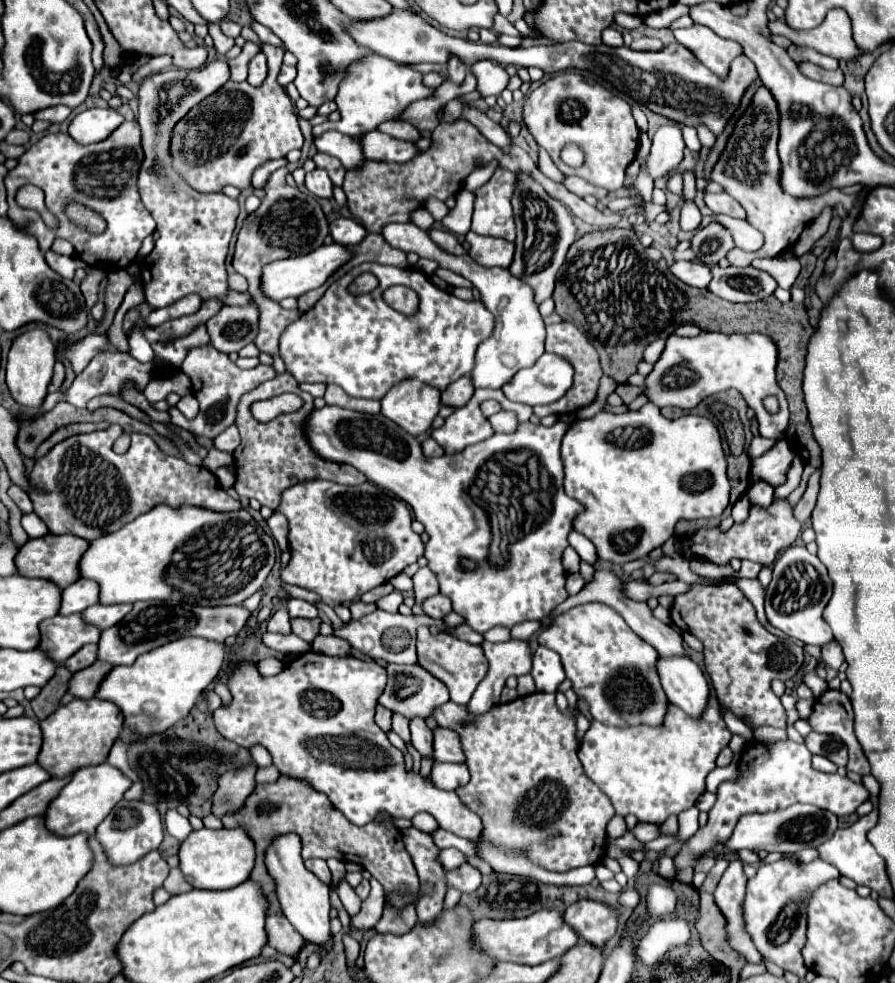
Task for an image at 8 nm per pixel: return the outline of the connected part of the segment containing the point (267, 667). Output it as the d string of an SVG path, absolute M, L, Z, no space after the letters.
M270 657L259 661L257 663L257 668L262 676L270 676L281 672L281 670L284 668L284 664L282 661Z

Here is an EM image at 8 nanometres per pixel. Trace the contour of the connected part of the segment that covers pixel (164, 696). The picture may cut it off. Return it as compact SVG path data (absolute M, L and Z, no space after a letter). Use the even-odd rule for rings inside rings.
M175 640L171 644L165 644L163 648L155 648L155 652L147 652L147 654L139 656L135 660L135 664L131 664L131 666L115 666L101 680L95 696L119 706L119 710L123 712L123 718L125 718L123 728L131 728L133 732L145 734L145 736L153 734L153 732L161 734L167 728L171 728L171 724L175 724L177 720L181 720L183 716L189 714L189 710L197 702L199 694L211 684L211 680L221 670L223 660L225 660L223 644L215 644L211 640Z

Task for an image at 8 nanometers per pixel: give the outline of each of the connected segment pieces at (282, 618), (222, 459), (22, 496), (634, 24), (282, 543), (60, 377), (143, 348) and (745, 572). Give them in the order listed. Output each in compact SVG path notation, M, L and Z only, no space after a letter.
M275 612L269 620L267 620L267 632L275 632L275 634L289 634L291 626L289 626L289 614L283 612Z
M199 440L199 444L201 444L203 448L209 450L209 454L207 454L207 458L205 458L205 468L207 468L207 470L213 472L213 470L219 468L219 466L233 464L233 456L227 454L227 452L219 452L219 450L215 450L215 446L213 446L211 440Z
M11 484L11 486L9 486L9 490L7 490L7 494L9 494L9 496L11 496L11 500L21 508L21 512L23 512L23 514L33 512L33 502L31 502L29 494L27 494L27 492L23 492L19 486Z
M617 13L615 15L615 22L629 30L638 28L643 24L643 20L639 16L631 16L625 13Z
M273 512L273 516L267 520L267 524L269 524L271 534L277 540L279 548L287 550L289 548L289 544L287 544L287 518L283 514L279 514L279 512Z
M57 362L54 366L53 380L51 380L51 384L49 384L49 390L59 390L61 386L63 386L63 382L65 382L66 370L61 362Z
M135 328L129 334L129 346L131 346L131 356L137 358L139 362L147 362L147 364L155 362L155 352L151 344L147 344L147 340L139 332L135 332Z
M743 560L741 562L741 570L737 572L739 576L743 576L743 578L757 578L757 574L759 574L759 570L761 570L763 566L761 564L757 564L757 562L751 562L751 560Z

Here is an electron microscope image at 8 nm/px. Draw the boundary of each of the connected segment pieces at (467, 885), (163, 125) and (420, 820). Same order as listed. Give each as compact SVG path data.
M463 864L455 870L445 872L445 878L447 878L449 888L457 888L463 894L475 892L481 886L481 872L469 864Z
M213 60L197 70L173 68L167 72L159 72L147 76L139 84L137 122L141 126L143 148L143 162L139 168L139 194L143 206L157 222L159 232L159 238L155 242L155 254L149 254L145 258L147 264L141 274L145 300L153 308L171 306L189 294L197 294L201 296L201 300L217 298L223 302L223 306L251 304L249 292L235 292L227 284L225 256L233 236L235 220L239 216L237 200L221 192L203 194L193 190L175 170L171 156L171 138L175 124L183 116L187 116L189 110L199 104L199 100L219 90L219 86L223 86L227 80L227 62Z
M419 812L411 822L413 822L415 828L419 828L419 830L423 830L423 832L427 832L427 834L431 834L433 830L439 828L437 820L435 820L431 814L427 814L427 812Z

